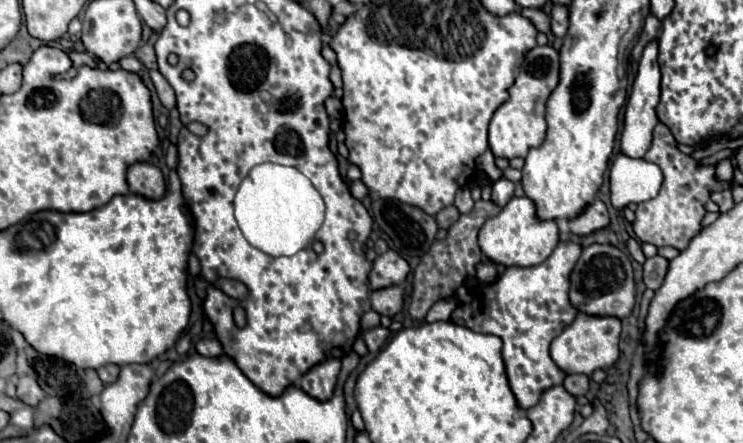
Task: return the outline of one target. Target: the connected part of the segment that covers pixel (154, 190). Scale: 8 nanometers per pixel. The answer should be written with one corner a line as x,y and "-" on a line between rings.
138,162
138,164
128,166
126,180
128,180
130,192
146,196
146,198
156,200
156,198
162,198
164,192
166,192
162,172
148,162

